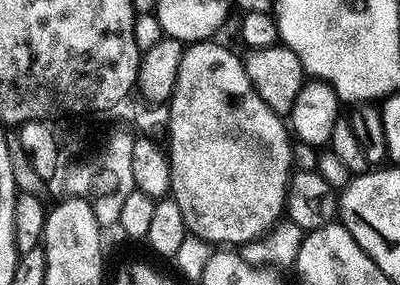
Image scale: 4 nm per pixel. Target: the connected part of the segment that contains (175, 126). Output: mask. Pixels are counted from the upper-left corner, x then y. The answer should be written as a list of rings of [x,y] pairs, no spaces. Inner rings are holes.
[[[218,40],[187,45],[182,51],[176,88],[169,103],[170,194],[180,204],[184,224],[193,237],[209,244],[238,248],[241,242],[269,235],[279,225],[278,217],[288,206],[288,195],[295,169],[292,134],[287,123],[260,100],[248,80],[245,61],[237,58]]]

